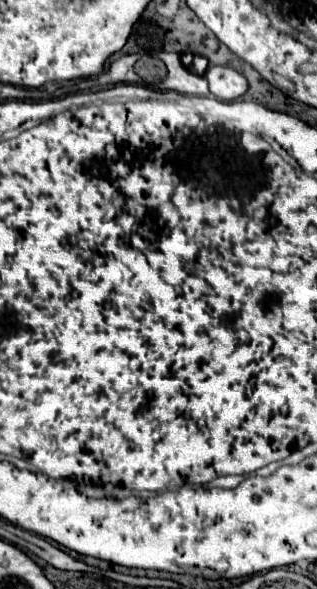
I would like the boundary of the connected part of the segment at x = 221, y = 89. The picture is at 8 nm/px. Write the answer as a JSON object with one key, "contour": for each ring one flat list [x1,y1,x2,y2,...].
{"contour":[[211,66,205,72,205,78,209,82,209,90,219,100,237,100,247,92,247,80,243,74,239,74,233,68,227,66]]}

